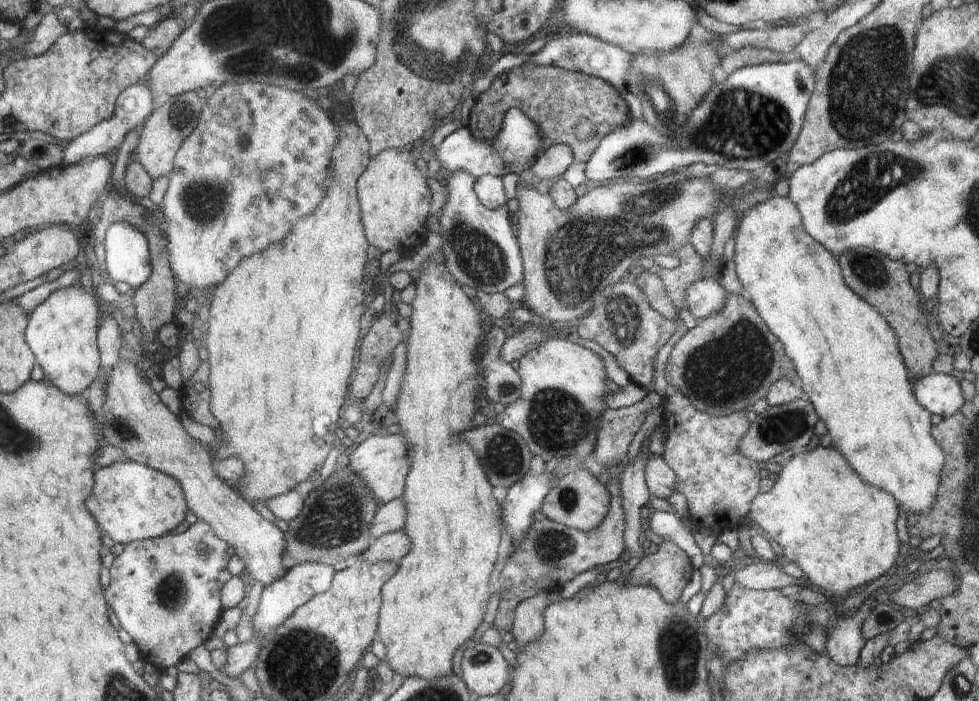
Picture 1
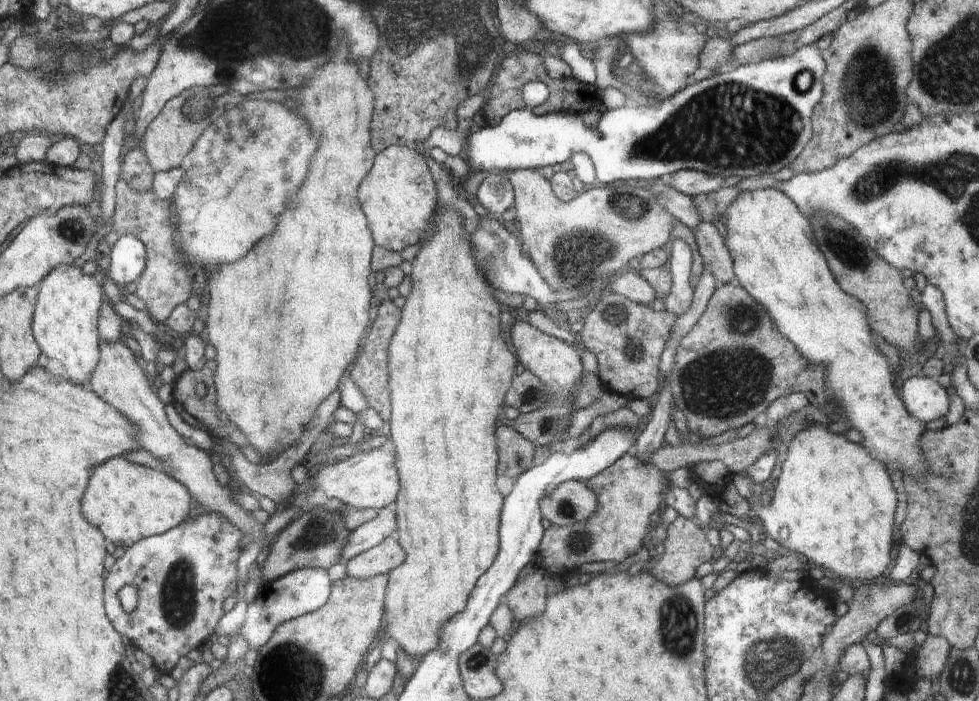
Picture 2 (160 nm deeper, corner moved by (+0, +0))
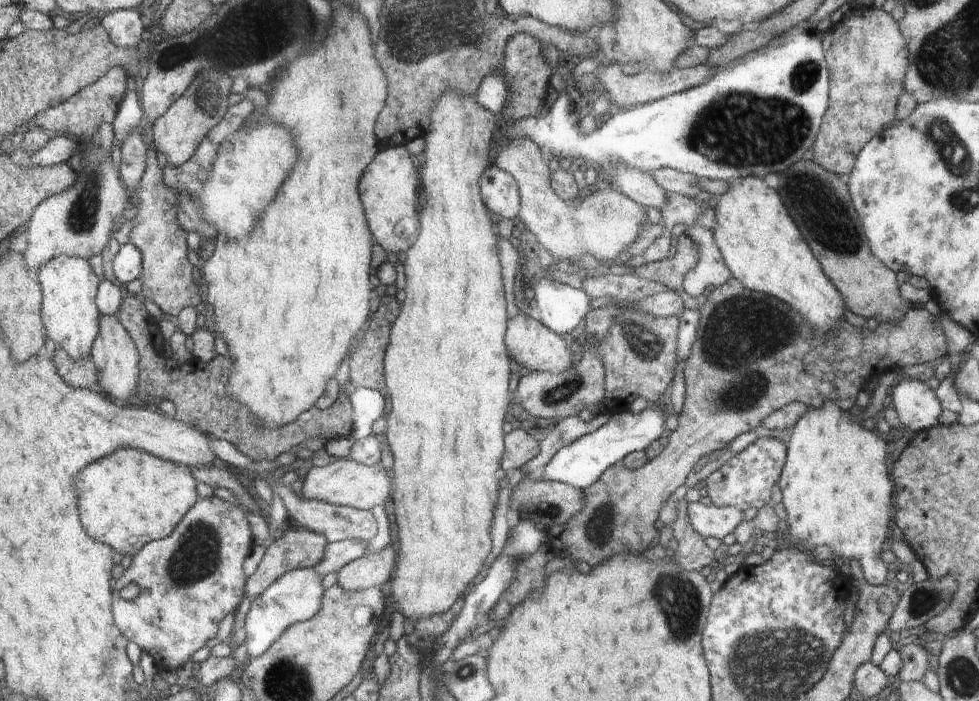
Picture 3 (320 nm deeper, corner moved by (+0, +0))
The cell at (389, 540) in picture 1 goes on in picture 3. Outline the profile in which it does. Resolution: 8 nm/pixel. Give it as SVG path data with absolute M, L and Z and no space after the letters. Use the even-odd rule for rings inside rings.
M392 546L378 554L366 553L339 571L337 584L346 590L387 587L395 573L396 555Z

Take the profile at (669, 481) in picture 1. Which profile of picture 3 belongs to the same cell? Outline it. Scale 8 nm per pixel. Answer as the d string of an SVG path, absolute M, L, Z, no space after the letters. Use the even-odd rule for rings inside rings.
M689 497L686 503L686 512L690 524L702 539L710 536L722 539L735 532L743 522L744 512L734 506L714 507L700 502L699 497Z

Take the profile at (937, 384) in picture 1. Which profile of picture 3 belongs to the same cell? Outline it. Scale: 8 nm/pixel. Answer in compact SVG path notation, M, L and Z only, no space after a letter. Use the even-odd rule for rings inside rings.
M904 379L891 390L894 407L905 429L916 434L936 426L942 413L942 406L936 392L926 384Z

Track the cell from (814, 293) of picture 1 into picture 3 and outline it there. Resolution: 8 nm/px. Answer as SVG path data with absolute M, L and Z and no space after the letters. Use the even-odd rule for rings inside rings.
M748 176L740 182L730 183L728 190L718 196L712 205L716 212L716 226L712 229L714 242L722 254L731 277L736 278L746 290L759 291L772 296L788 304L792 310L800 312L802 318L806 318L808 324L816 330L816 334L824 336L832 332L836 328L836 322L844 319L846 302L840 290L828 280L818 260L812 255L798 226L794 224L792 216L788 214L786 206L782 203L780 194L769 188L761 178Z

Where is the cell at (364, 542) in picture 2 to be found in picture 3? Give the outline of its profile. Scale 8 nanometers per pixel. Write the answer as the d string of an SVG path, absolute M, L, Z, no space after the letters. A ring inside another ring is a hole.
M356 538L332 542L328 544L323 560L313 568L322 577L331 572L339 573L346 564L364 556L366 546L368 546L368 540L357 540Z

